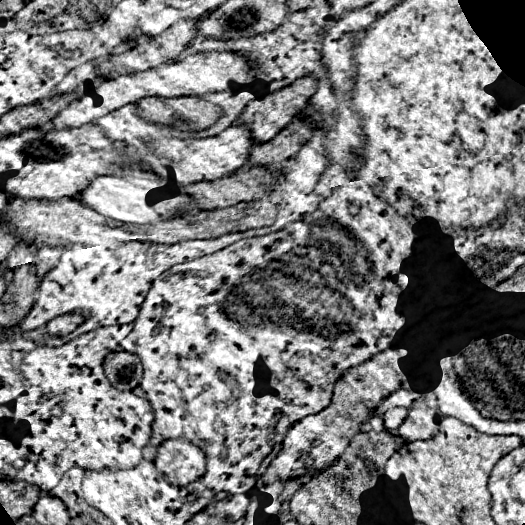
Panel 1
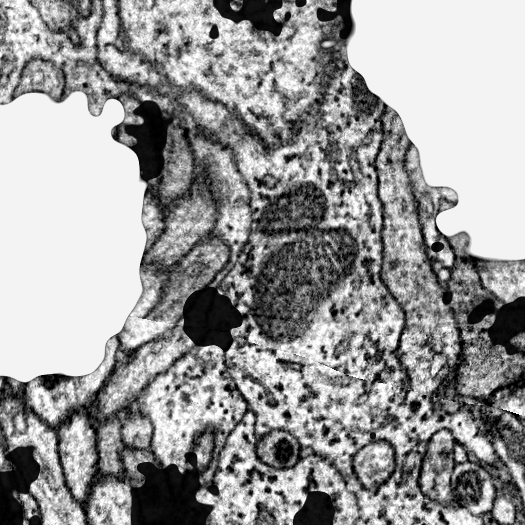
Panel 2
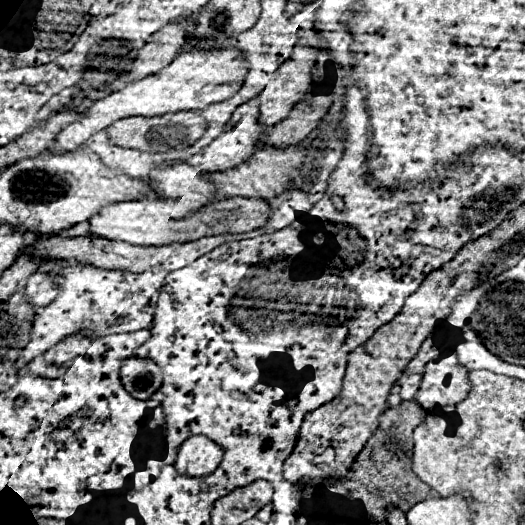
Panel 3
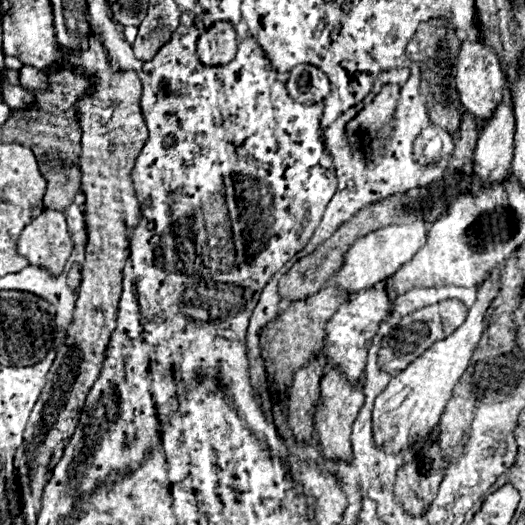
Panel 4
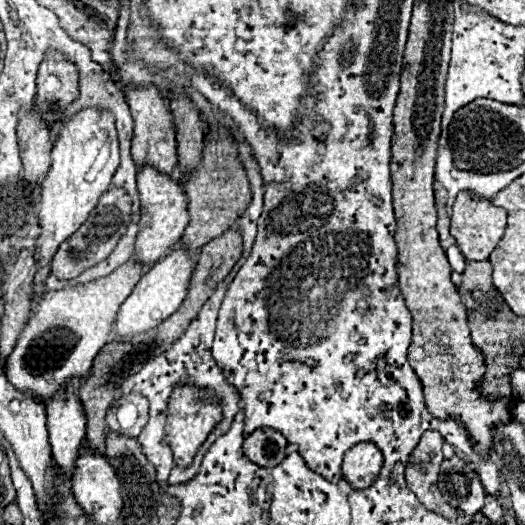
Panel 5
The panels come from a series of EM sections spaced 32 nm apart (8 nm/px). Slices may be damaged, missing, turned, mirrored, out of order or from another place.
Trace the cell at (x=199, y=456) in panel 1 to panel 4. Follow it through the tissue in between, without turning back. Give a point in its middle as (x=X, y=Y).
(x=216, y=45)

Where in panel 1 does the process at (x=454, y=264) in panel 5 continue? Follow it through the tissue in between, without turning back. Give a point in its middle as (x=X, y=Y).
(x=394, y=419)

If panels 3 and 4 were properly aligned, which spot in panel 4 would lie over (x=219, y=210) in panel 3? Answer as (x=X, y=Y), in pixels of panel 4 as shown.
(x=328, y=268)

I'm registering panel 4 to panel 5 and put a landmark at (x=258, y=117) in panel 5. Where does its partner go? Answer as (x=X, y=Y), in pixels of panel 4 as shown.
(x=230, y=404)

